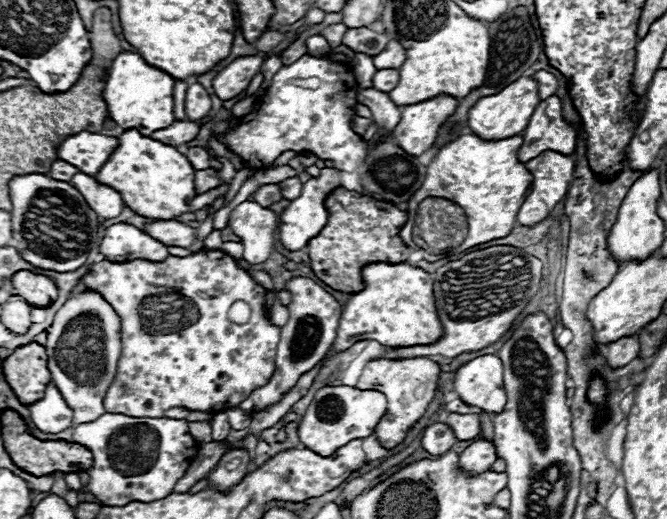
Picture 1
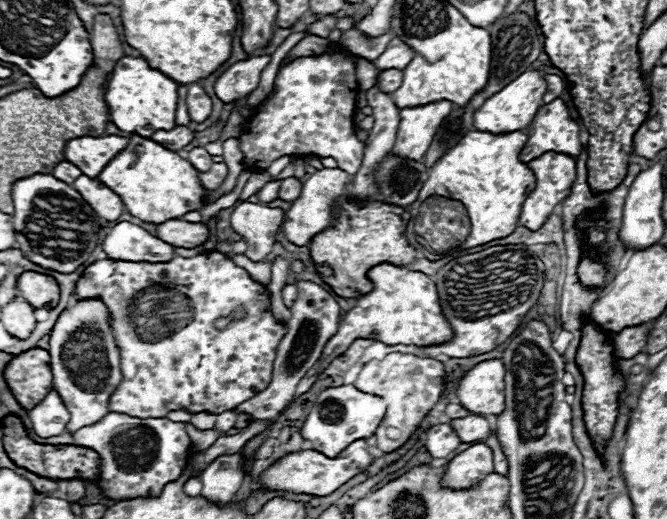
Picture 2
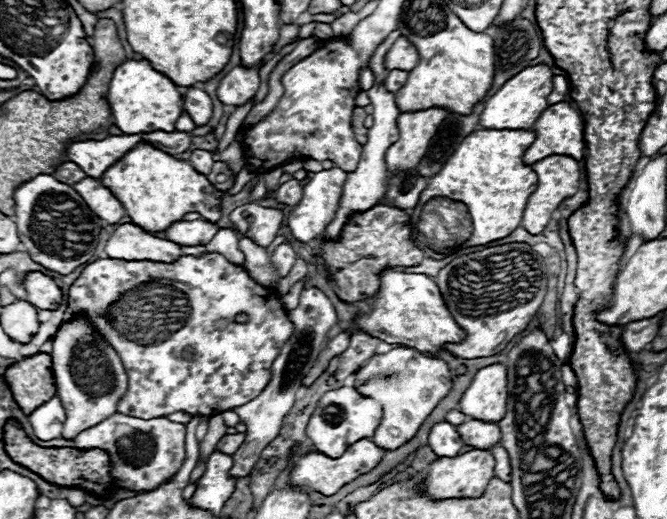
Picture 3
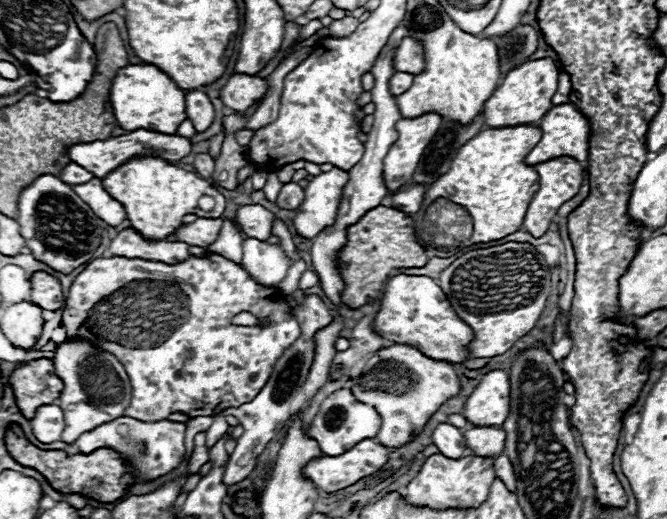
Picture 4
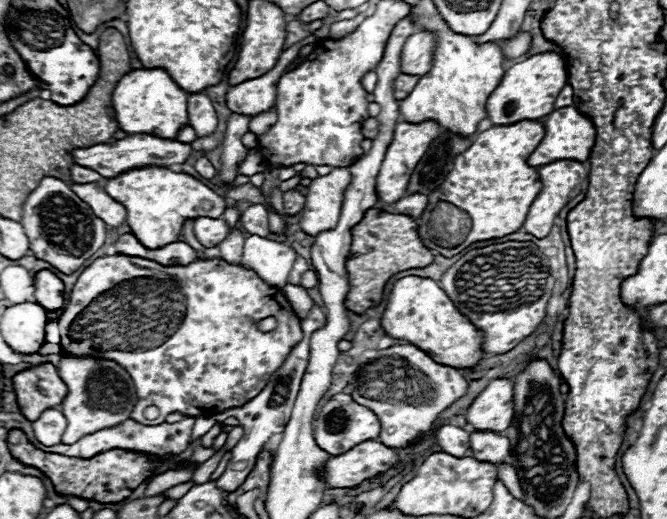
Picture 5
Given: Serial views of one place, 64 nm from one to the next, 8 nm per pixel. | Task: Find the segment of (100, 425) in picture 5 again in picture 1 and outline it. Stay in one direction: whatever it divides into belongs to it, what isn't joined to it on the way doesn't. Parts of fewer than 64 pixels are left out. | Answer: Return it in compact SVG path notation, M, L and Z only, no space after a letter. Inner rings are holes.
M72 294L48 328L46 350L54 386L74 412L72 424L88 424L106 414L104 398L116 378L120 358L120 318L112 306L100 294Z

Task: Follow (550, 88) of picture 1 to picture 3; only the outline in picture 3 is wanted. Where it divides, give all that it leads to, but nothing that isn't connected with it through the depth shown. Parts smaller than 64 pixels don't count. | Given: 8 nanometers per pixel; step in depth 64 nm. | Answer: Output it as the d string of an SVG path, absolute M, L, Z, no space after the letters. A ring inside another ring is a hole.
M554 76L554 90L552 94L548 96L548 102L550 104L556 104L556 102L564 102L566 96L568 96L568 78L566 76Z

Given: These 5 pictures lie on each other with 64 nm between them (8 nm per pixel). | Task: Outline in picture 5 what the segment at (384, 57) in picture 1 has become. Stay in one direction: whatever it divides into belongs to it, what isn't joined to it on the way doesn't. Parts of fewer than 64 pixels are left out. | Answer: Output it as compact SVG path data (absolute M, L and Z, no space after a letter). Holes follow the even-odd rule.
M418 32L412 34L404 42L402 50L402 60L400 68L404 74L416 74L424 76L432 70L432 60L434 60L434 50L436 50L436 34L432 32Z

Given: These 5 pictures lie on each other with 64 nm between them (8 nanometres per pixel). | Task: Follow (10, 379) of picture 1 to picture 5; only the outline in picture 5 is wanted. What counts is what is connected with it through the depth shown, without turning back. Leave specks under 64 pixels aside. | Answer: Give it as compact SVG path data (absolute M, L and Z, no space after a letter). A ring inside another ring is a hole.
M40 364L14 376L14 392L22 414L34 422L44 410L58 408L68 388L52 364Z

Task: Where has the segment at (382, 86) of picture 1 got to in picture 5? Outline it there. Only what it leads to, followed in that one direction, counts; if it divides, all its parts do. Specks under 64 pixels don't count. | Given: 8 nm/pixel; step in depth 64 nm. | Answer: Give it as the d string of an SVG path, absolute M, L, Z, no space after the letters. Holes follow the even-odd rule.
M400 74L400 78L396 78L396 82L394 82L394 90L396 90L396 100L398 102L402 102L412 90L414 90L414 86L418 84L418 76L408 76L408 74Z

